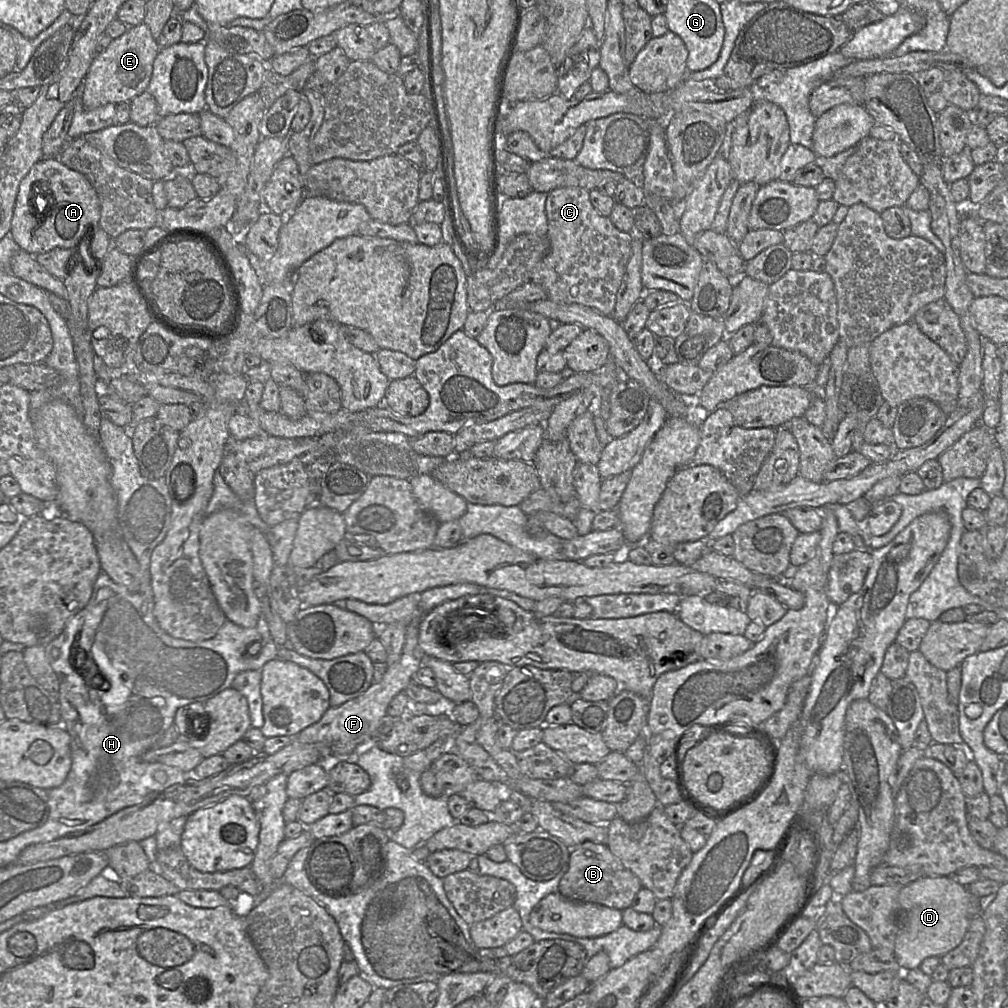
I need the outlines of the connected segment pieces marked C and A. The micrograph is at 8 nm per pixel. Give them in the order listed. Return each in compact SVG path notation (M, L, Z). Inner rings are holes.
M577 186L547 193L545 212L550 251L533 269L530 282L540 285L547 299L555 303L579 304L612 316L634 232L620 231L609 217L600 215L590 201L589 191Z
M42 158L32 166L19 184L9 235L21 250L32 256L49 252L56 248L75 251L83 239L89 240L93 236L99 227L99 220L100 202L90 181L83 174L62 164L58 158ZM38 200L41 201L41 211L44 210L43 200L47 201L49 209L45 213L40 213L37 210Z

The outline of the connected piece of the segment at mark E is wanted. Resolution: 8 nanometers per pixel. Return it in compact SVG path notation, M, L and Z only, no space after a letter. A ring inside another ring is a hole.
M144 22L129 26L123 35L113 39L93 60L81 86L81 103L84 109L93 110L108 103L129 102L147 91L153 73L153 63L160 49L158 40L152 36Z

